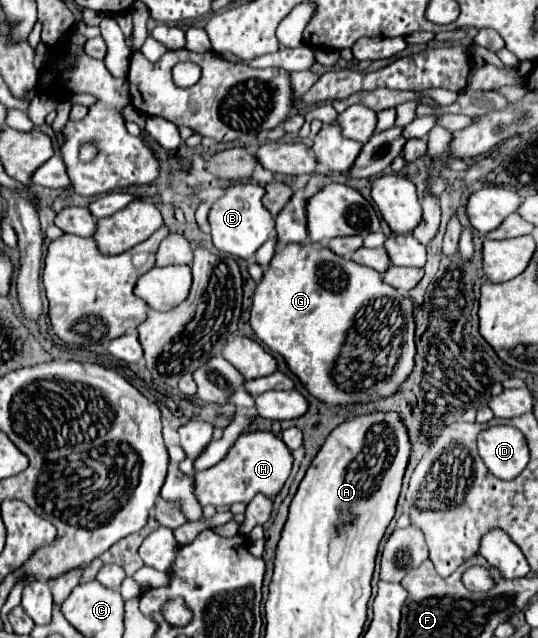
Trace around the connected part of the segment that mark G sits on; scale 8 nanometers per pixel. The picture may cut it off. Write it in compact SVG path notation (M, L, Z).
M288 243L280 249L276 249L268 269L264 271L256 291L254 291L254 305L250 311L250 325L254 335L268 345L270 349L274 349L276 353L280 353L286 361L286 365L290 367L290 371L294 375L298 375L298 379L302 381L302 385L320 401L328 403L328 405L342 405L342 403L364 403L364 401L372 401L372 399L380 399L386 395L392 395L398 391L398 387L404 383L406 375L410 375L412 367L414 367L414 317L412 317L412 309L414 303L410 297L400 295L398 291L394 291L394 287L386 285L382 281L382 275L370 267L358 265L350 259L344 259L336 253L332 253L324 243Z

